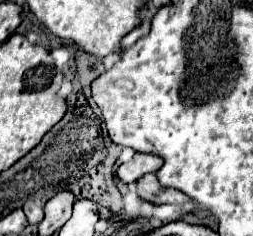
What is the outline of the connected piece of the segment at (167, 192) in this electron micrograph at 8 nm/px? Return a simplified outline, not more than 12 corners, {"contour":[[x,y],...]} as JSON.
{"contour":[[154,173],[138,181],[138,195],[154,205],[190,201],[182,191],[162,187]]}

